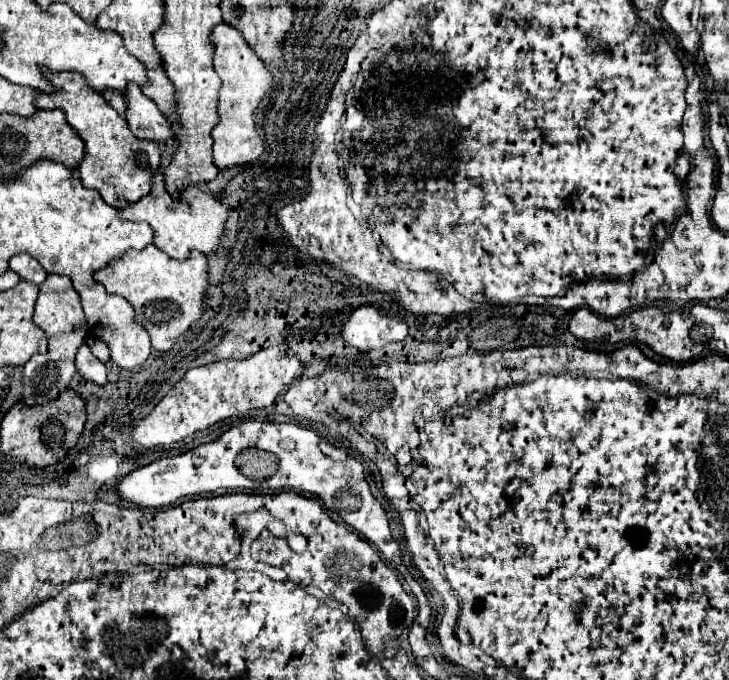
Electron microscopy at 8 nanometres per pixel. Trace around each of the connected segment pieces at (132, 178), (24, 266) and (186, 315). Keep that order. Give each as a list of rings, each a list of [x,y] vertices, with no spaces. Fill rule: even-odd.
[[[46,72],[46,78],[52,82],[54,92],[38,92],[38,108],[52,110],[60,108],[68,116],[68,124],[78,132],[84,142],[84,160],[80,162],[80,180],[86,188],[94,188],[100,192],[104,202],[114,208],[124,208],[130,202],[140,200],[144,194],[150,192],[150,180],[158,170],[160,152],[156,144],[150,140],[138,140],[126,120],[110,108],[110,104],[102,98],[100,92],[94,92],[82,76],[76,72]]]
[[[20,252],[18,256],[12,256],[10,270],[34,284],[42,284],[46,278],[46,270],[42,268],[42,264],[38,264],[38,260],[34,260],[28,252]]]
[[[150,244],[144,250],[130,250],[116,262],[100,268],[94,272],[94,280],[98,280],[106,292],[124,296],[134,308],[138,324],[148,330],[152,348],[166,352],[172,348],[178,336],[202,316],[202,302],[208,288],[208,264],[206,256],[198,250],[190,252],[190,256],[180,262]]]

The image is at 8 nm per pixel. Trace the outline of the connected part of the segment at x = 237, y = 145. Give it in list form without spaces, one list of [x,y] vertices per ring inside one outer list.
[[[222,22],[212,30],[212,40],[216,46],[214,52],[214,70],[222,78],[220,88],[220,100],[218,100],[218,116],[220,122],[213,128],[213,158],[218,168],[232,168],[232,166],[244,166],[248,162],[254,162],[262,150],[264,150],[264,138],[256,130],[254,112],[260,106],[264,94],[268,88],[272,88],[272,76],[268,74],[266,66],[258,56],[254,56],[254,50],[246,44],[242,32],[232,28],[230,24]]]

